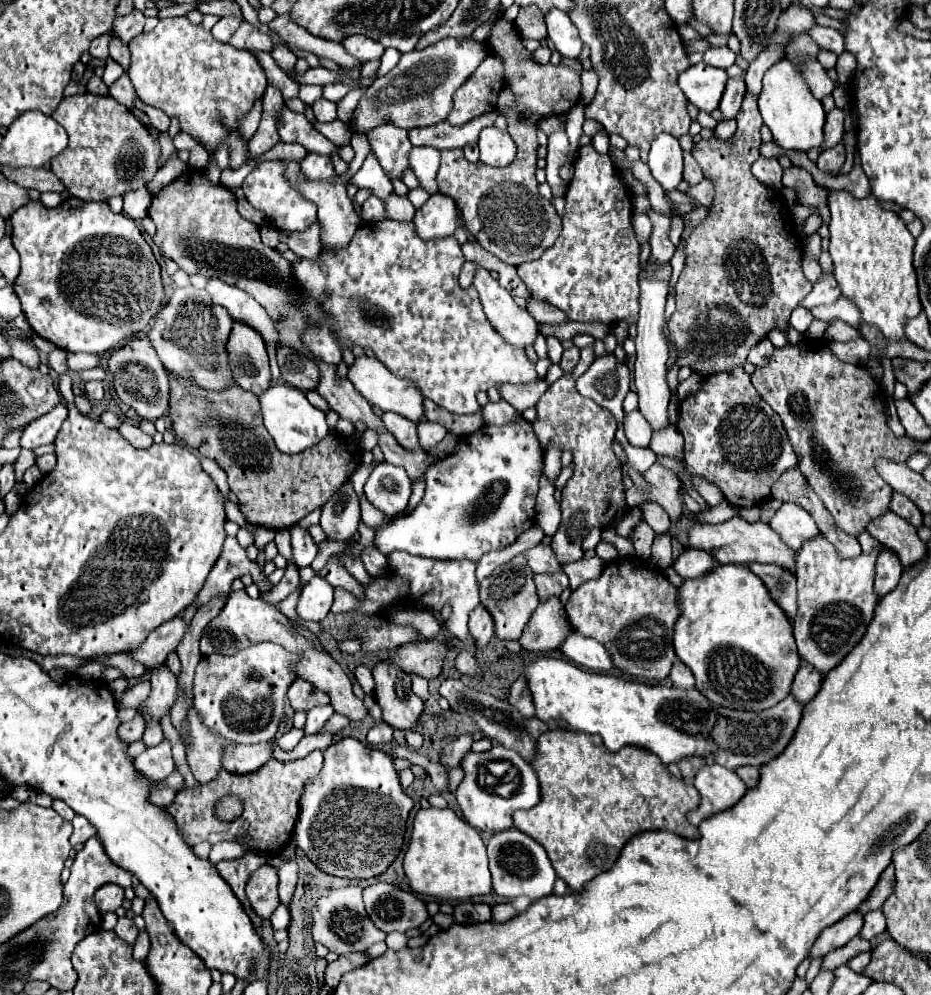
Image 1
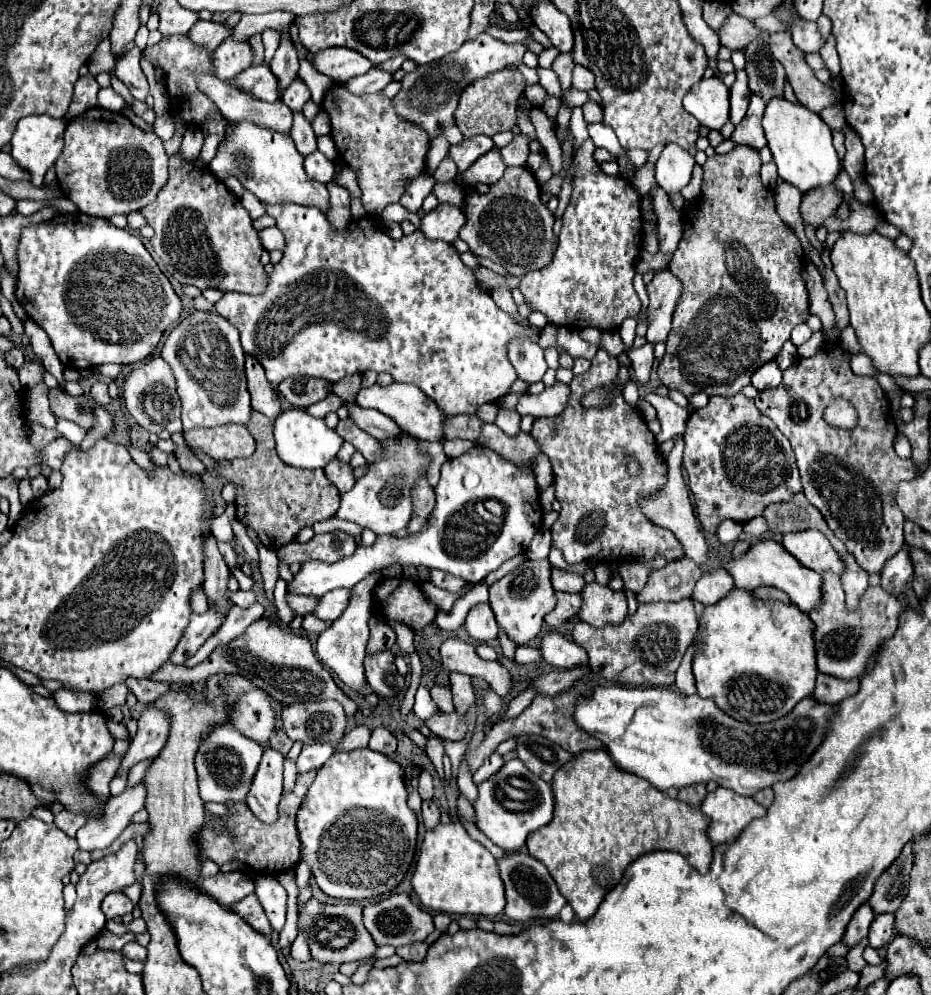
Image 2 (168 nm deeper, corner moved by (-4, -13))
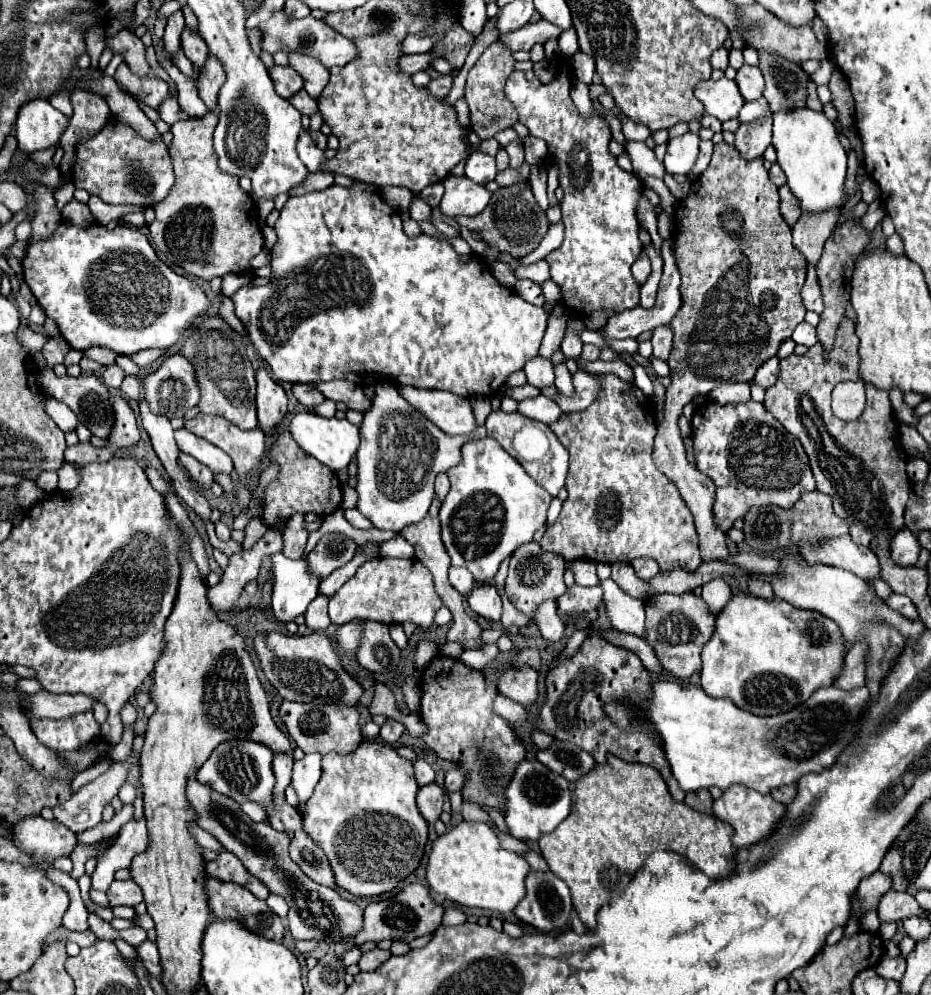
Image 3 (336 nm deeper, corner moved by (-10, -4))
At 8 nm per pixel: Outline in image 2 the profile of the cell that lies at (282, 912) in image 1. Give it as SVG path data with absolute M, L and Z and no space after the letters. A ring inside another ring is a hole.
M270 875L256 879L256 897L262 903L270 925L276 931L282 931L286 921L286 889Z

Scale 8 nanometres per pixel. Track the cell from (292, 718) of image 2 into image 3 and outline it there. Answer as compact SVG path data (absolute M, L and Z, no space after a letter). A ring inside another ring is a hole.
M282 702L280 716L286 724L286 730L288 730L290 738L304 752L322 752L322 754L326 754L326 752L336 750L340 754L350 754L362 742L360 724L358 724L358 710L354 706L326 704L326 710L310 710L308 704Z

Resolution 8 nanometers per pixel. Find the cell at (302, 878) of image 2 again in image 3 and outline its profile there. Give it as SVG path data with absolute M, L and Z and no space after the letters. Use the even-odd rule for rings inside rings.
M312 752L306 754L302 760L294 762L294 772L292 772L292 784L298 794L298 808L306 804L306 800L312 796L312 790L320 778L320 762L322 754Z

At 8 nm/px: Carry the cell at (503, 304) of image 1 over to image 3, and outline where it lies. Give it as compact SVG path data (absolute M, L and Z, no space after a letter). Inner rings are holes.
M534 356L524 364L524 372L528 378L528 384L536 388L546 388L554 382L554 368L552 360L544 356Z

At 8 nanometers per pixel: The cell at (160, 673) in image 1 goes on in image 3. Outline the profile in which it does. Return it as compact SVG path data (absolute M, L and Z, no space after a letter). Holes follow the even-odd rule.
M134 750L130 752L130 756L128 756L126 760L122 760L122 762L112 762L112 766L110 766L102 776L98 776L94 782L82 786L82 788L80 788L76 794L72 794L66 802L58 804L58 806L54 808L54 818L56 818L60 824L64 824L64 826L68 826L70 830L74 830L76 834L80 834L80 832L84 832L84 830L88 830L88 828L94 828L94 826L102 820L102 810L104 810L104 806L118 794L118 788L122 786L122 782L126 782L130 770L132 770L136 764L138 764L138 756L136 756Z

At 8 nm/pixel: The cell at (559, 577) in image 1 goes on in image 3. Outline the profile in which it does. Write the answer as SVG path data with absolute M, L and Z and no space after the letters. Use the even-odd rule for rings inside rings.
M570 586L562 598L556 600L558 604L558 614L570 616L570 614L580 614L584 610L596 610L598 602L602 600L602 588L582 588L582 586Z

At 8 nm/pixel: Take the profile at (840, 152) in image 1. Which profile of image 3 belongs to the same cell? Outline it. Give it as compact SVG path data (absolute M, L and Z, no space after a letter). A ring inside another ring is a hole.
M830 208L822 212L802 212L800 220L792 226L794 246L806 256L810 264L816 264L822 254L826 238L834 232L840 210Z

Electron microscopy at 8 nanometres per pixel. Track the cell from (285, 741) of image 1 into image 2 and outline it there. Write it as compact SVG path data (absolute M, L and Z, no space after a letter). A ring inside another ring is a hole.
M288 761L284 763L284 793L290 793L294 789L294 783L296 783L296 765L294 761Z

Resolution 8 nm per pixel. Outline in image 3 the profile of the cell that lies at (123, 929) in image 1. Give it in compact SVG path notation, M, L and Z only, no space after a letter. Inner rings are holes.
M144 940L142 944L136 946L136 952L138 952L140 960L144 962L146 970L148 970L150 974L154 974L156 978L160 978L162 968L160 968L160 964L158 964L158 950L156 950L156 944L154 944L152 940Z

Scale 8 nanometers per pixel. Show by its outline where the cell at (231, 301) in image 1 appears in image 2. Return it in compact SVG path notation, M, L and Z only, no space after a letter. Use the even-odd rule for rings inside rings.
M278 203L278 205L266 205L268 215L272 215L276 219L276 227L282 231L284 235L284 249L282 249L282 259L278 264L274 265L274 270L269 276L268 287L264 291L264 295L240 295L240 293L226 293L218 303L216 303L216 313L220 313L222 317L226 317L232 325L238 327L240 331L240 341L244 347L246 355L252 355L266 371L266 379L272 385L282 383L284 379L288 379L290 375L304 375L304 377L318 377L324 379L328 383L338 383L340 379L344 379L346 375L354 375L354 373L364 373L364 371L374 371L374 373L390 373L394 381L400 383L412 383L416 387L420 387L434 403L440 405L440 409L446 415L474 415L476 409L484 403L492 403L498 401L500 397L504 397L510 389L510 385L518 379L512 363L508 361L508 343L514 337L526 337L526 339L538 339L534 333L526 331L524 327L520 327L512 315L504 313L494 301L492 297L480 289L480 285L476 285L476 277L472 273L472 269L468 269L464 263L460 263L460 253L456 251L456 247L452 243L444 243L444 241L430 241L422 231L414 231L414 241L412 235L402 237L400 241L394 241L392 237L388 237L388 233L384 231L380 217L376 215L366 215L366 233L364 233L364 223L360 221L352 221L350 227L338 231L330 225L326 213L322 213L316 207L302 207L302 205L288 205L288 203Z

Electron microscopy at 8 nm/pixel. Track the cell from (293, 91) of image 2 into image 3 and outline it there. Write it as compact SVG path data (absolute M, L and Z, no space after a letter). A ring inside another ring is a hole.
M298 90L294 96L290 96L290 104L292 104L292 106L296 106L300 114L308 114L308 116L310 116L310 114L314 114L314 112L318 110L316 100L314 100L314 98L310 98L310 96L306 94L306 90Z

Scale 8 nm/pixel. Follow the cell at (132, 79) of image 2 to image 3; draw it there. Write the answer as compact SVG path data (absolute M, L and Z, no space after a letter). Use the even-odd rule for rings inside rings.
M122 62L116 70L116 80L120 84L126 86L126 90L144 100L148 106L152 108L158 108L158 104L166 98L168 94L168 84L156 76L138 76L130 70L130 66L126 62Z

